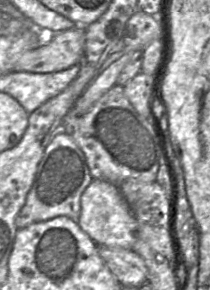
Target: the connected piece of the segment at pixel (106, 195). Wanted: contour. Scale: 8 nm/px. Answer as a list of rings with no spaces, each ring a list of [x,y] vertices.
[[[92,179],[81,195],[80,205],[77,223],[97,246],[132,250],[136,235],[136,220],[117,185],[106,180]]]

